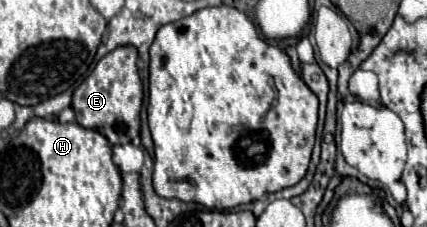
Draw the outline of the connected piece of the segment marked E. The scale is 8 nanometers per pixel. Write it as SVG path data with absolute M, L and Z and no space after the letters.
M117 47L107 53L93 73L73 91L73 111L77 115L77 123L99 131L109 139L111 145L125 145L139 137L139 113L143 103L143 83L137 71L139 51L135 47Z

